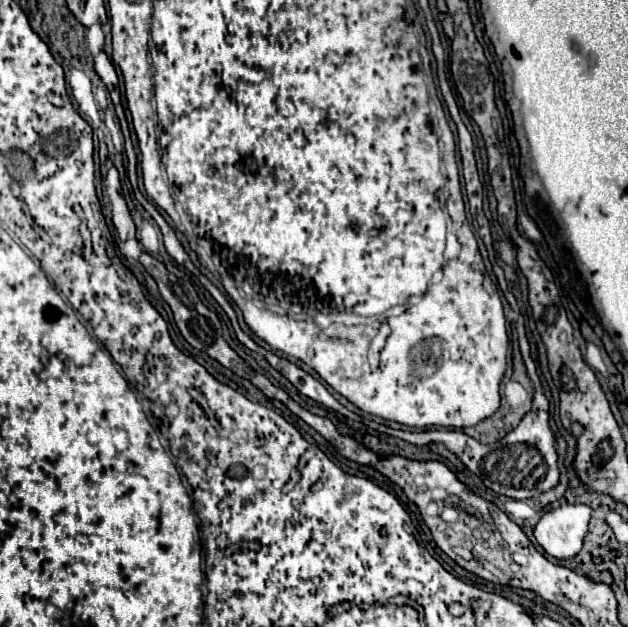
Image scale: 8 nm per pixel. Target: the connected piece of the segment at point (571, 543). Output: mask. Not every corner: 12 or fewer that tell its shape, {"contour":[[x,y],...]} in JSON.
{"contour":[[589,505],[543,513],[533,535],[549,555],[571,559],[583,545]]}

